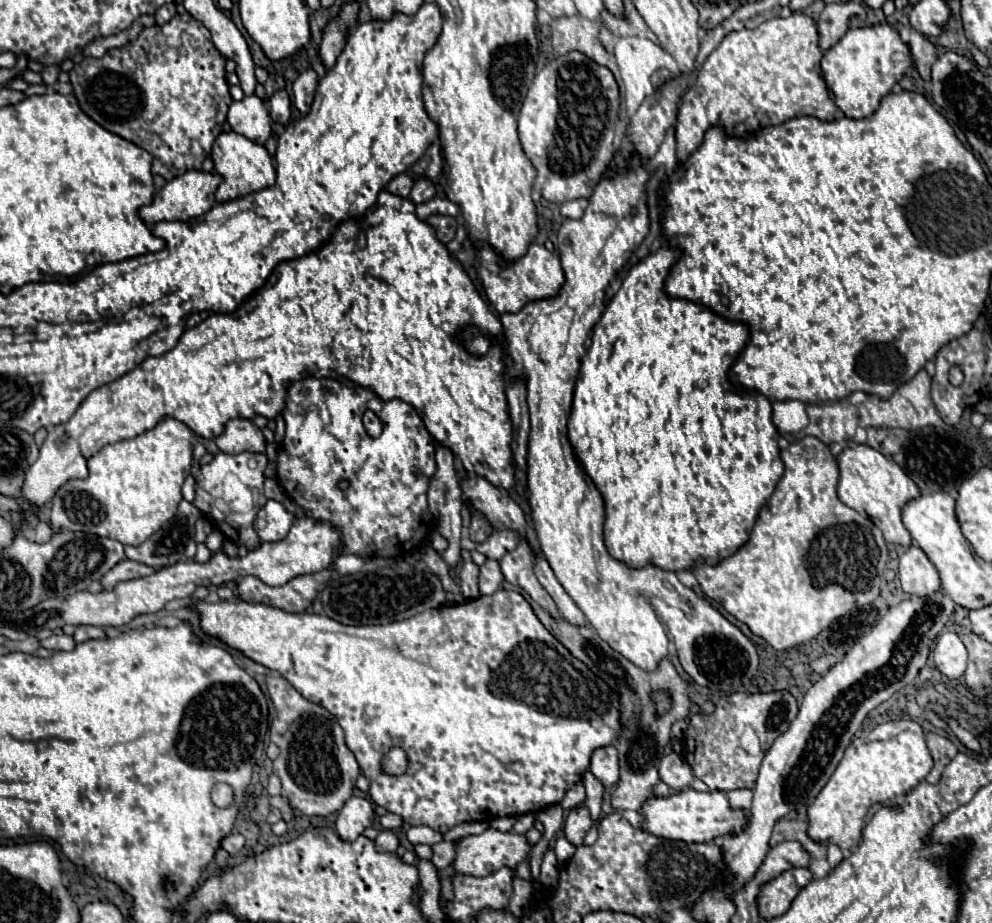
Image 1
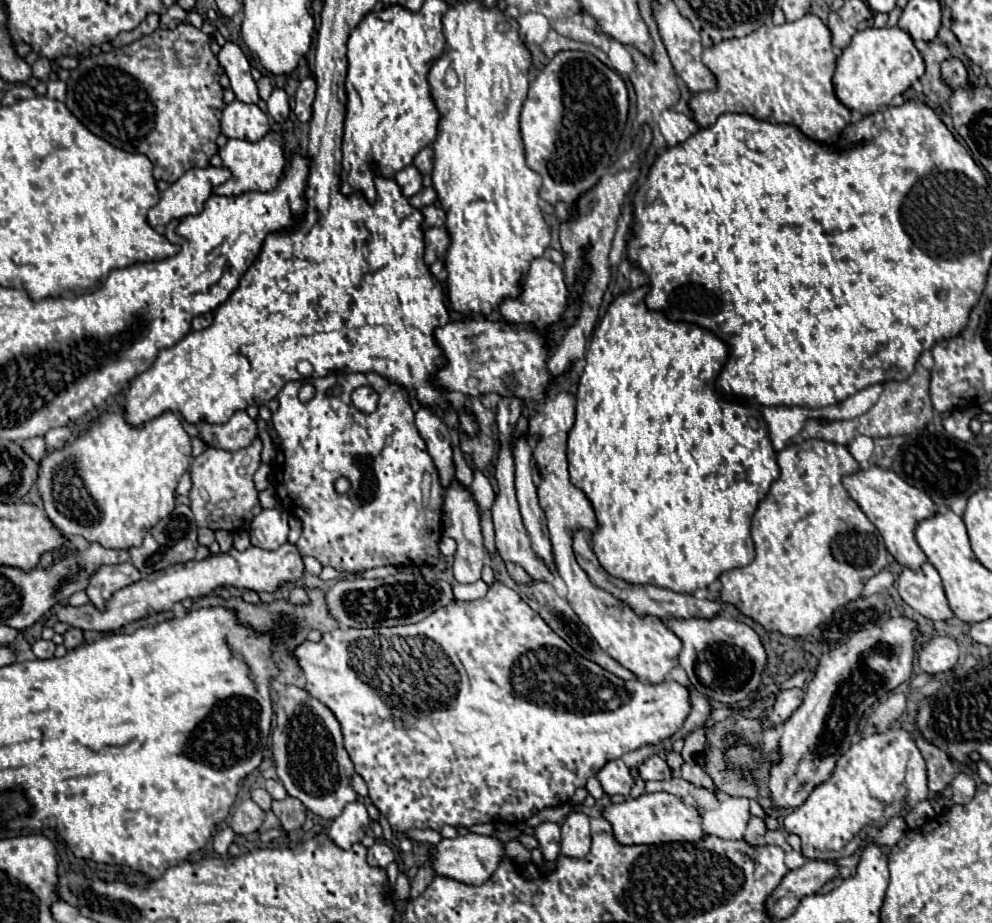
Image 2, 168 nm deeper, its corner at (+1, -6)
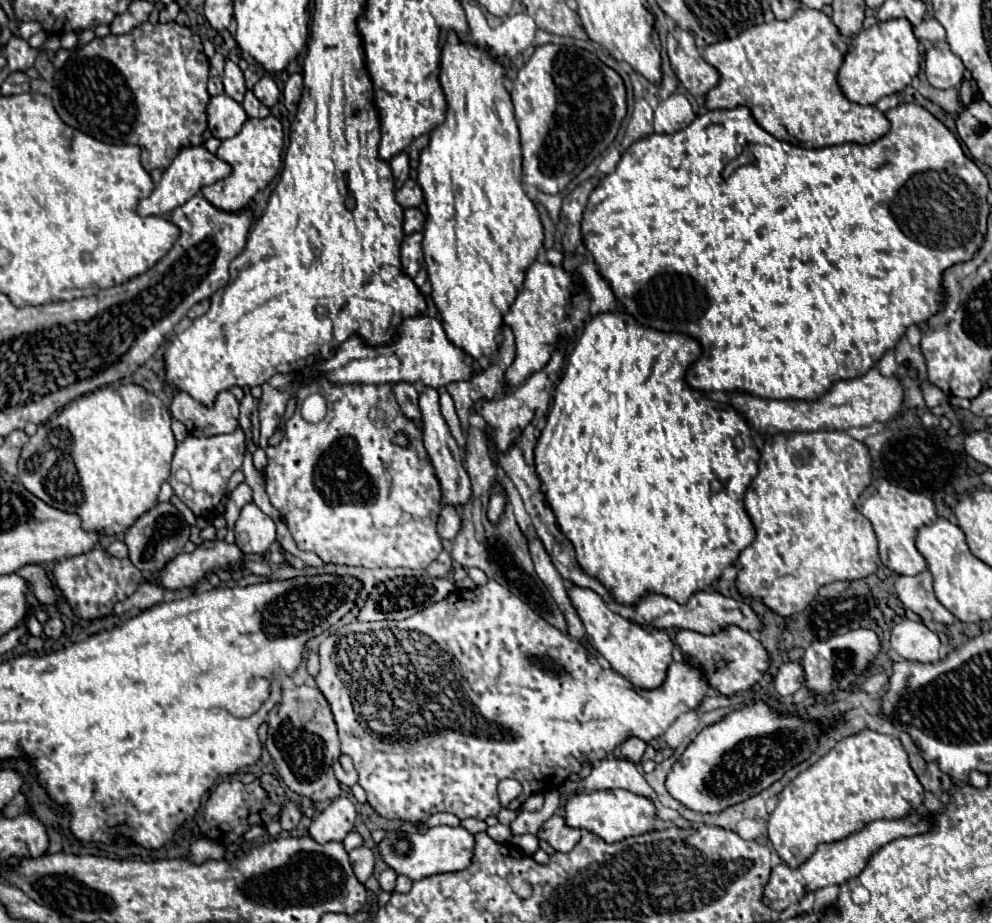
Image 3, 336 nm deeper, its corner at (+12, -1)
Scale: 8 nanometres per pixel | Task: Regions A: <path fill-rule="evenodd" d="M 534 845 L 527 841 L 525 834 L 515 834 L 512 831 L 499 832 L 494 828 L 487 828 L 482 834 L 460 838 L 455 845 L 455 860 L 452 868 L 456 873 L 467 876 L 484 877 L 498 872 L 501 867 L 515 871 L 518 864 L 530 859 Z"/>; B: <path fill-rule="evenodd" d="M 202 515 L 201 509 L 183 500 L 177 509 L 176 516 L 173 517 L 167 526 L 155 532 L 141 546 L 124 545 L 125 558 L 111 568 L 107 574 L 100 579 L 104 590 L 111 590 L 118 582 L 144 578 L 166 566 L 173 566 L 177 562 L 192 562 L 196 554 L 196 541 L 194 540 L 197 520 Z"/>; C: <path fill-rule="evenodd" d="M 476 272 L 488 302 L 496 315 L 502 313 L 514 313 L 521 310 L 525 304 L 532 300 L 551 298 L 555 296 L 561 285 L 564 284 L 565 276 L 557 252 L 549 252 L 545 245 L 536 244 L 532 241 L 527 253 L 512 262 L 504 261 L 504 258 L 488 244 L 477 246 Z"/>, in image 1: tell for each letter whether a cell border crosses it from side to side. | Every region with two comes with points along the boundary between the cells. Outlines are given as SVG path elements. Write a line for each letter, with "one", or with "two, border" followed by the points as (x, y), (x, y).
A: one
B: two, border (125, 558), (141, 561), (146, 565), (156, 568)
C: one

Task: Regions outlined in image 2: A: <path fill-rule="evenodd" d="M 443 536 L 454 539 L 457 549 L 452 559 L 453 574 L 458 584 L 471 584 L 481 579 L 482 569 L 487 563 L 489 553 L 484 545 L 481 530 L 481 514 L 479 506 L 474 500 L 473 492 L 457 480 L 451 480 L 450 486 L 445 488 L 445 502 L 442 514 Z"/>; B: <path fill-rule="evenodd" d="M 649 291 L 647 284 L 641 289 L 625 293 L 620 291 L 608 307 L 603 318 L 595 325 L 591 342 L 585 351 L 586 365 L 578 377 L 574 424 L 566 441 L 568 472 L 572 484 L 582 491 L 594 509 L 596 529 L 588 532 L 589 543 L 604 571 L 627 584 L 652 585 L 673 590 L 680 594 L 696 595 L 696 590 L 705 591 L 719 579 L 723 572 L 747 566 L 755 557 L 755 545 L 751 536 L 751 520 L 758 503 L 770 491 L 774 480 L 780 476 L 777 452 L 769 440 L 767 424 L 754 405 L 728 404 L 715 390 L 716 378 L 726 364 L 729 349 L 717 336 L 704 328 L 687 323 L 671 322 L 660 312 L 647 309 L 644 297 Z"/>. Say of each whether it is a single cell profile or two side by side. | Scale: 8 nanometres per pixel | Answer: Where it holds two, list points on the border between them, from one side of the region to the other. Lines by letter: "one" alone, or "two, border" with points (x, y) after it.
A: one
B: one

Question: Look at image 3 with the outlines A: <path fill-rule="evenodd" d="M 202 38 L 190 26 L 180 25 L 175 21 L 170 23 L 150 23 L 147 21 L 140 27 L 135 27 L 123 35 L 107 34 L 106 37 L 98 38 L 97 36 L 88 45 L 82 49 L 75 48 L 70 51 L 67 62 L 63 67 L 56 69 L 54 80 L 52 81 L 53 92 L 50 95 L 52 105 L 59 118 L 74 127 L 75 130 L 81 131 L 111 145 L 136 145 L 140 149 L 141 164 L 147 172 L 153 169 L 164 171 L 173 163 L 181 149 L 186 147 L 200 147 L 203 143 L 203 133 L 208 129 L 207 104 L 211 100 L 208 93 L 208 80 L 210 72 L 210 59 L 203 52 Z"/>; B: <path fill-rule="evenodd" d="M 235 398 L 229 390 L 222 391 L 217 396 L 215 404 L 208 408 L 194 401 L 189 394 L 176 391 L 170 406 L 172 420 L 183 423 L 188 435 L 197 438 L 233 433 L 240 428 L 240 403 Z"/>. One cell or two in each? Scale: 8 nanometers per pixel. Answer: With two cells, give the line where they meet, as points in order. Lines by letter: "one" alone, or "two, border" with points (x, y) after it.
A: one
B: one

